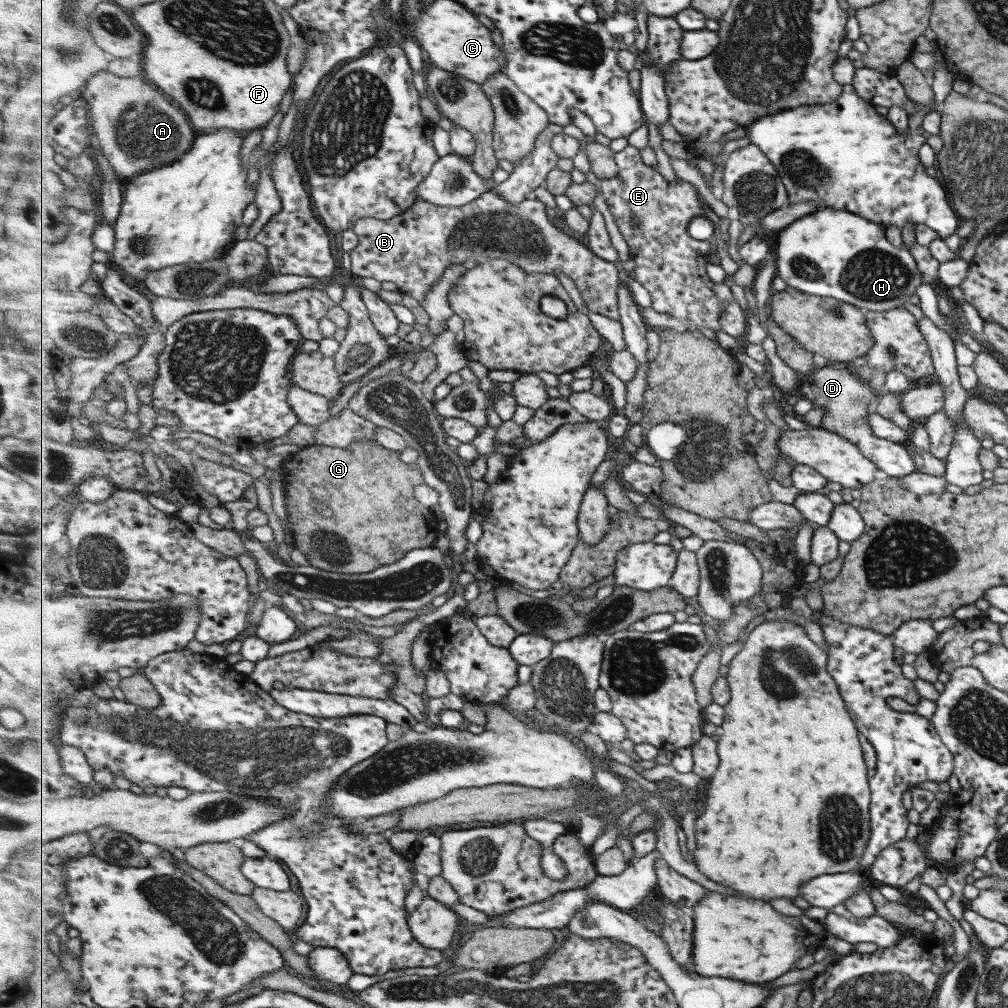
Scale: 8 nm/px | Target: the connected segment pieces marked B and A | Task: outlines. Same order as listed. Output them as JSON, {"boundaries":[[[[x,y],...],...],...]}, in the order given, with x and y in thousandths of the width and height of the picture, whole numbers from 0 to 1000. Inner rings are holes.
{"boundaries":[[[[491,188],[491,202],[489,206],[469,206],[469,204],[434,204],[424,200],[421,196],[415,196],[408,206],[399,210],[396,214],[386,218],[374,216],[360,216],[352,221],[351,229],[356,233],[356,244],[347,250],[349,257],[349,272],[352,277],[362,275],[371,276],[377,280],[390,280],[397,291],[403,290],[414,298],[422,298],[425,290],[434,282],[438,274],[449,263],[461,263],[468,267],[471,259],[485,257],[499,257],[505,259],[527,272],[550,272],[566,276],[576,290],[578,299],[592,312],[606,316],[616,317],[614,313],[614,302],[612,302],[612,286],[619,277],[619,271],[613,262],[602,260],[570,237],[547,221],[543,214],[543,204],[534,197],[526,195],[516,201],[506,201],[495,189]]],[[[103,68],[86,80],[76,97],[88,109],[96,145],[117,173],[124,176],[141,174],[177,160],[189,149],[194,135],[200,132],[193,129],[186,111],[182,111],[170,95],[164,95],[158,87],[154,87],[150,79],[120,76]]]]}

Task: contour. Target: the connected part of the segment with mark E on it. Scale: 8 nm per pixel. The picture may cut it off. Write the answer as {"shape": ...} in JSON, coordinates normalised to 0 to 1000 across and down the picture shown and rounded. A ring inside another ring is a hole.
{"shape":[[[622,143],[610,152],[610,159],[614,171],[607,178],[595,179],[597,193],[605,207],[605,211],[624,244],[626,256],[630,259],[631,278],[646,292],[647,304],[652,310],[668,313],[676,316],[683,323],[684,328],[690,328],[693,323],[705,327],[715,327],[713,314],[718,309],[720,300],[713,298],[708,289],[708,281],[701,272],[703,262],[703,248],[707,237],[691,238],[684,232],[686,218],[692,214],[699,215],[699,208],[691,193],[689,185],[685,181],[675,179],[668,184],[654,173],[654,169],[642,165],[636,157],[635,147]]]}

